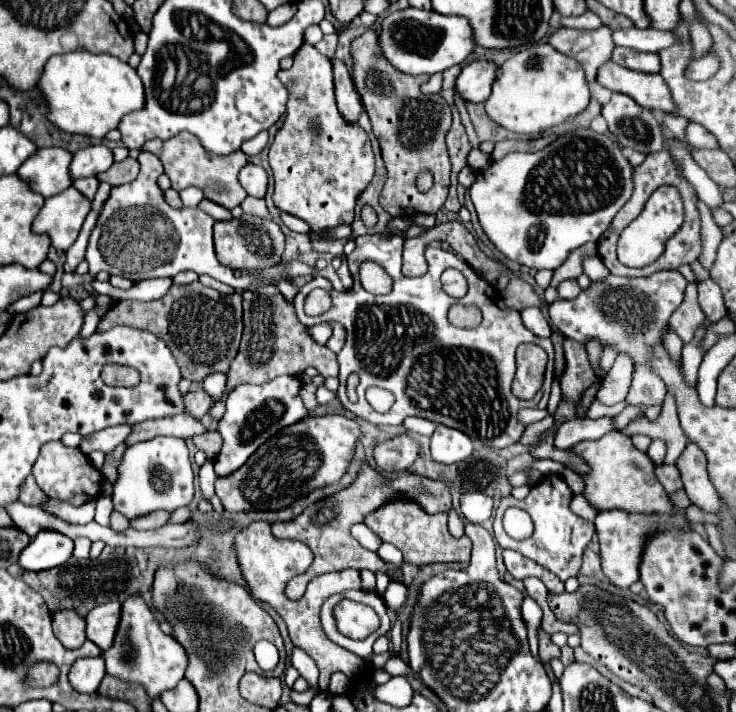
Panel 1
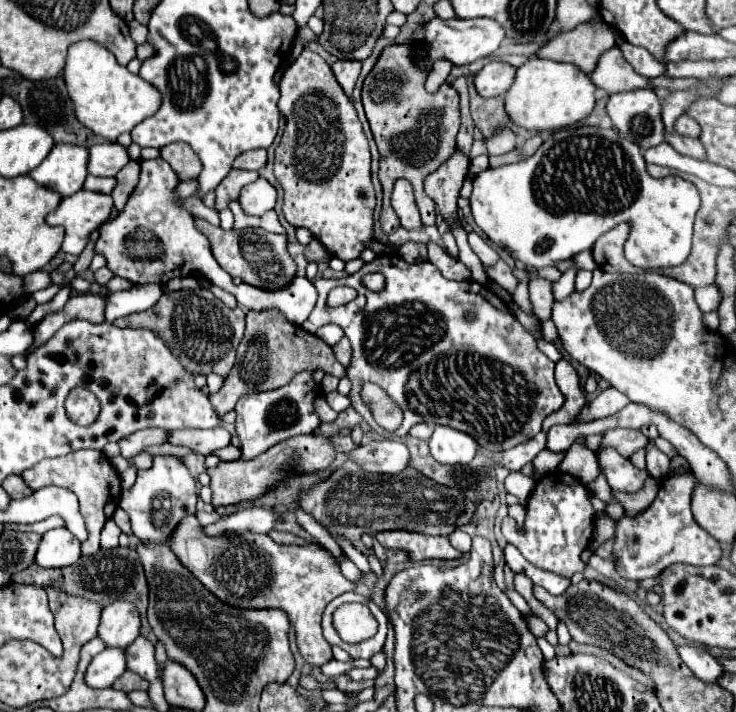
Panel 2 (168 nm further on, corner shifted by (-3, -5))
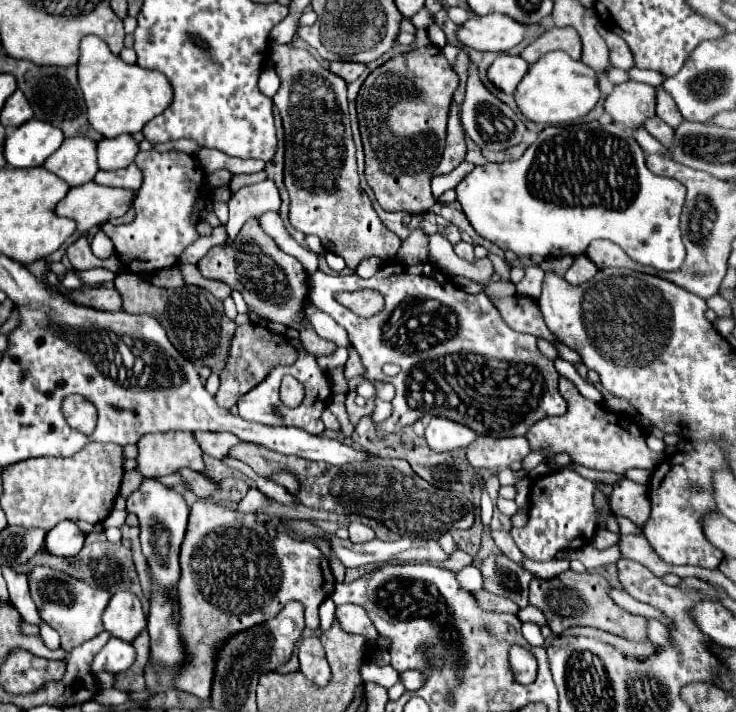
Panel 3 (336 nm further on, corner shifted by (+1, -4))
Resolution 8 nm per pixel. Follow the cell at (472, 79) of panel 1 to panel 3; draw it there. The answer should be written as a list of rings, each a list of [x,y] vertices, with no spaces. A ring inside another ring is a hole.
[[[500,55],[490,67],[488,67],[488,81],[494,83],[500,91],[512,93],[520,79],[526,75],[528,63],[522,57],[512,55]]]

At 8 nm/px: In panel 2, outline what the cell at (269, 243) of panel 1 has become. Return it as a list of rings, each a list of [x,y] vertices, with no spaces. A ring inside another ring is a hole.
[[[194,218],[194,220],[196,220],[196,228],[208,236],[212,256],[232,278],[240,278],[242,282],[246,282],[254,288],[262,288],[262,290],[282,290],[294,280],[296,264],[286,250],[286,244],[288,244],[286,236],[270,234],[260,228],[228,232],[222,228],[212,228],[212,224],[208,224],[202,218]]]

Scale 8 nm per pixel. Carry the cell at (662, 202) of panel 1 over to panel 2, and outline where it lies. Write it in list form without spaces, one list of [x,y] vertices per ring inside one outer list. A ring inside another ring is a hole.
[[[580,126],[554,132],[554,136],[550,136],[534,156],[516,164],[486,168],[472,180],[472,186],[470,208],[474,222],[496,246],[506,248],[514,260],[522,260],[534,268],[554,266],[558,260],[570,260],[578,252],[590,250],[604,232],[622,222],[630,224],[624,247],[625,257],[630,263],[644,270],[680,266],[690,256],[692,224],[700,208],[700,196],[692,182],[678,176],[652,178],[646,172],[640,146],[620,136],[614,128],[604,130]]]

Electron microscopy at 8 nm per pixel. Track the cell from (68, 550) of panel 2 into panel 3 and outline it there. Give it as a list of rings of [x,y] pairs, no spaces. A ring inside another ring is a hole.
[[[60,521],[46,533],[46,551],[56,557],[74,557],[84,545],[84,531],[70,521]]]

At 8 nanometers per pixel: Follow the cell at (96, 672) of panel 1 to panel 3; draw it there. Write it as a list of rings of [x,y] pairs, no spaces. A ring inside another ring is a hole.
[[[112,637],[104,647],[102,651],[94,657],[92,661],[92,671],[94,673],[122,673],[126,671],[136,659],[136,653],[134,653],[134,647],[132,643],[126,643],[122,639],[116,639]]]

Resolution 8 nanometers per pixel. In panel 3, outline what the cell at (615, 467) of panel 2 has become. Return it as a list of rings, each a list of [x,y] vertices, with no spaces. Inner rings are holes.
[[[620,479],[612,485],[610,495],[612,513],[630,517],[632,523],[644,525],[650,515],[650,501],[648,501],[648,487],[642,487],[630,479]]]

